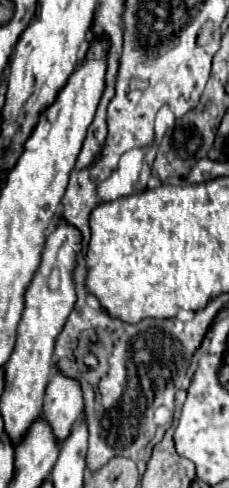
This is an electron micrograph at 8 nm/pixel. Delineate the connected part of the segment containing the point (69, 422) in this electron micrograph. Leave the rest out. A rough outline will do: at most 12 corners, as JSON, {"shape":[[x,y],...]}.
{"shape":[[56,370],[42,414],[58,442],[82,418],[80,384]]}

